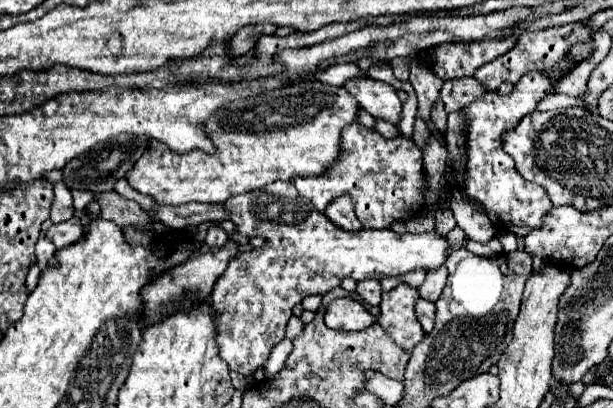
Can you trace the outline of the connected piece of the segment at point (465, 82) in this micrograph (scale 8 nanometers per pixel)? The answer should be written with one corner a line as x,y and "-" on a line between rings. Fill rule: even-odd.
473,78
449,80
449,82
443,82
441,86
441,102
445,104
447,112
461,110
469,106
477,96
483,96
483,94
485,94
485,88
481,86
481,82

